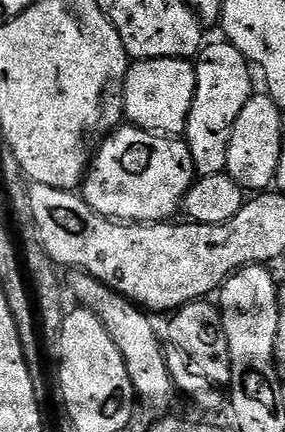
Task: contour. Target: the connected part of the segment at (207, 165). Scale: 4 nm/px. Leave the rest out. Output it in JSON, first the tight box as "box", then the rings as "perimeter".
{"box":[183,43,254,177],"perimeter":[[[228,43],[206,44],[195,61],[197,86],[183,139],[189,144],[197,177],[210,177],[225,172],[231,131],[239,111],[254,96],[251,66],[236,47]]]}

